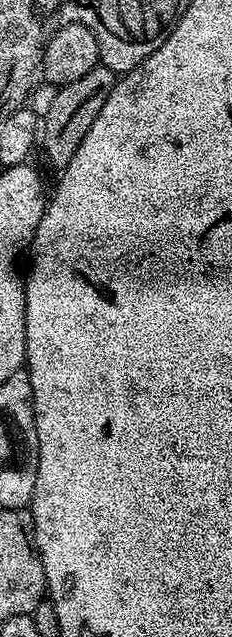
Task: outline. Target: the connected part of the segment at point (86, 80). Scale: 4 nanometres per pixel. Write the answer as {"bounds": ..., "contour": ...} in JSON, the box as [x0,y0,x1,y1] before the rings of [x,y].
{"bounds":[40,66,116,169],"contour":[[[96,66],[88,70],[84,78],[76,78],[76,82],[58,88],[52,106],[40,124],[40,148],[46,151],[46,156],[55,164],[55,169],[66,168],[68,162],[72,162],[72,154],[80,150],[80,142],[84,142],[84,134],[92,130],[92,122],[96,122],[96,114],[100,114],[104,102],[108,102],[108,94],[112,94],[115,83],[116,73]]]}

